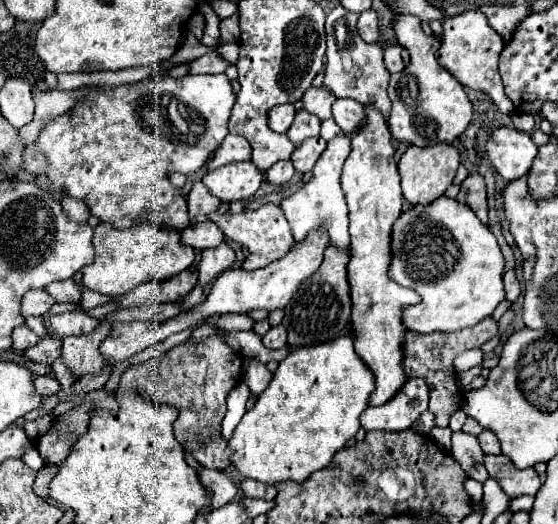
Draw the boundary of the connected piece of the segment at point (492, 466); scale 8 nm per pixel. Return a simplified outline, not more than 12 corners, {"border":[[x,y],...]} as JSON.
{"border":[[483,456],[483,466],[507,496],[537,494],[533,468],[517,470],[505,456]]}

